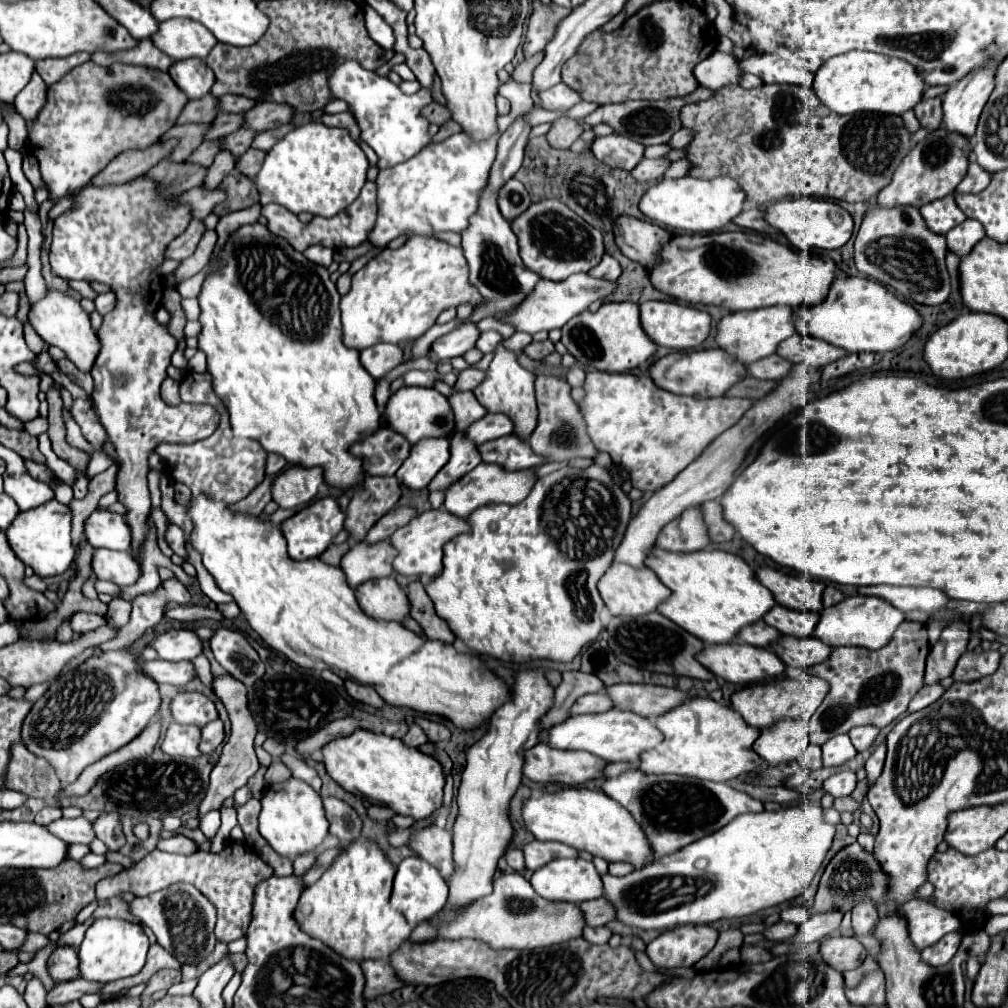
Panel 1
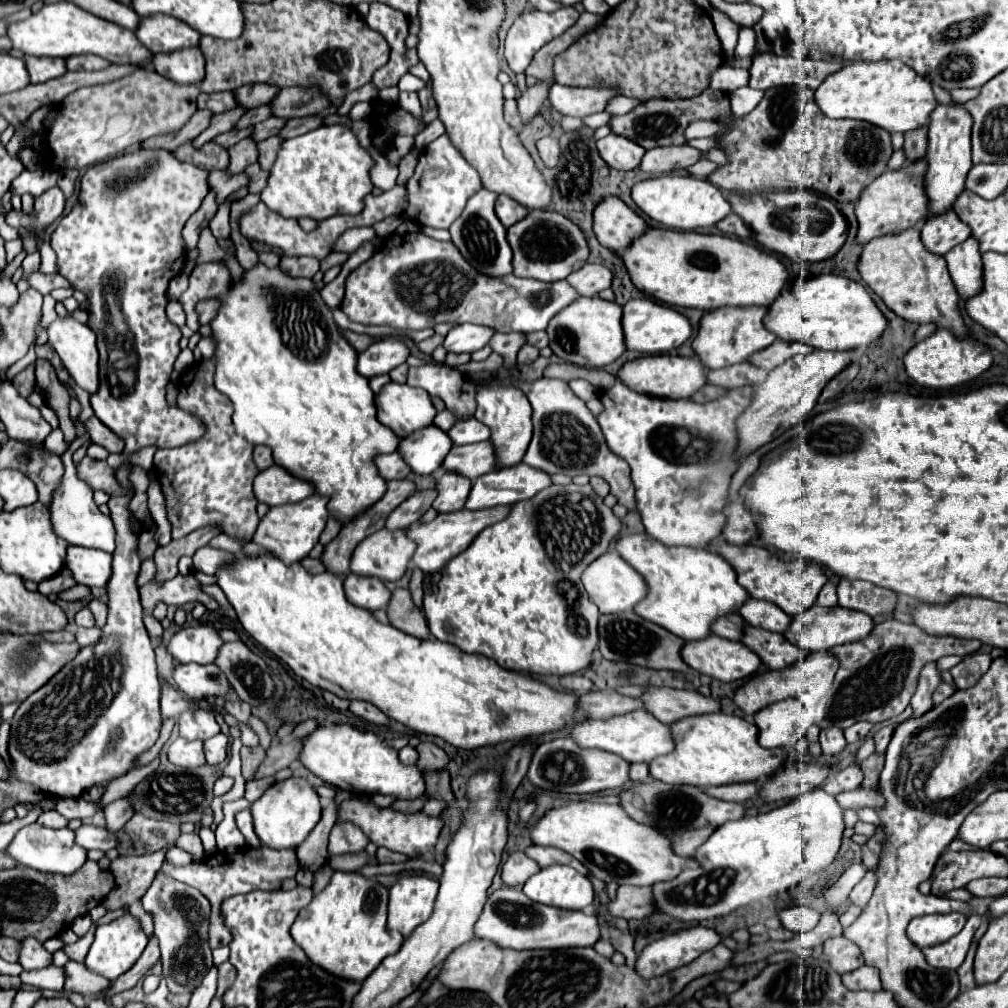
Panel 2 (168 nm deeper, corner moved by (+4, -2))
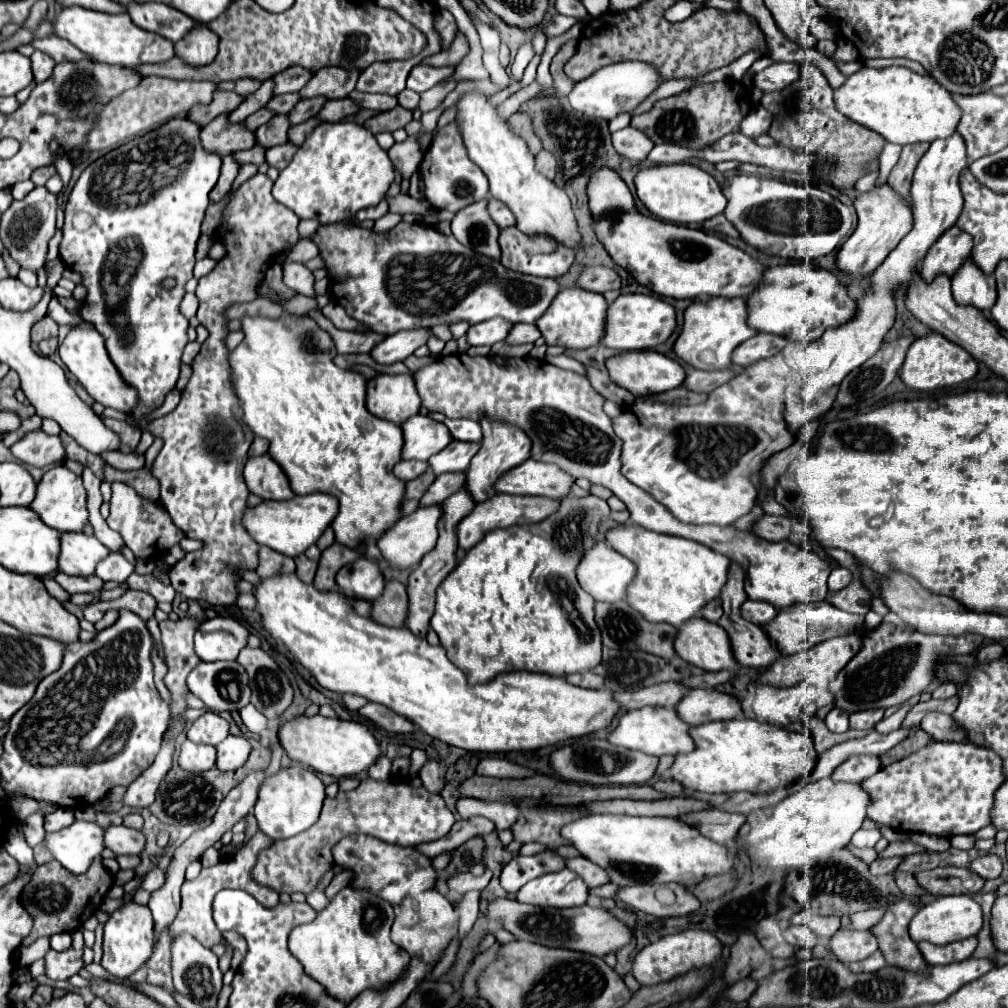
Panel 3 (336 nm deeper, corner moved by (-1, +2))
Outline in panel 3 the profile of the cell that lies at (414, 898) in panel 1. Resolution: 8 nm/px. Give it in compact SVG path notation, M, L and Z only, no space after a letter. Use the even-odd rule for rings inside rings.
M436 888L416 892L412 896L406 896L398 904L398 916L392 926L392 940L404 948L408 954L422 954L426 962L438 960L440 954L446 950L448 942L458 932L458 914L452 908L452 904L442 896Z

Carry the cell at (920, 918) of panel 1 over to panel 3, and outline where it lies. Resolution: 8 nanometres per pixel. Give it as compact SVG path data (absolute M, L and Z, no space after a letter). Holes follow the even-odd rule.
M940 896L934 902L926 904L910 922L910 938L914 942L932 942L932 944L948 944L960 938L976 936L982 928L982 912L980 906L970 896Z

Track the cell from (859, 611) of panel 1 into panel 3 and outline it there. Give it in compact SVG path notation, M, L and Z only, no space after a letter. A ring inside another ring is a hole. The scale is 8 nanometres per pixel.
M822 600L822 602L796 604L792 608L782 608L778 612L778 616L768 626L764 626L764 630L768 632L768 636L772 636L772 640L776 640L780 644L780 652L796 654L796 652L808 650L824 640L854 634L860 628L860 624L864 624L864 616L838 610L830 602Z

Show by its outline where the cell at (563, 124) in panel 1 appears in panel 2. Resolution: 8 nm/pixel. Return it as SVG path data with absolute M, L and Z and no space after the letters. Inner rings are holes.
M553 136L543 138L543 140L537 142L537 148L539 148L539 156L541 156L543 164L545 164L547 168L553 168L553 166L557 164L559 156L561 156L561 148L559 148L557 138L553 138Z

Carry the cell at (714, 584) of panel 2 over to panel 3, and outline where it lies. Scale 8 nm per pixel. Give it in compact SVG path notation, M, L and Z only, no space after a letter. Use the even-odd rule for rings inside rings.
M622 524L608 530L606 540L616 552L636 564L636 580L630 584L628 604L646 620L668 622L674 628L680 628L684 622L700 616L708 602L720 598L722 588L728 582L730 560L694 540L656 534L636 524Z

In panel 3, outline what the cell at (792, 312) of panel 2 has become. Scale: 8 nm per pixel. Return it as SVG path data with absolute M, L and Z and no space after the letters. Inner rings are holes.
M810 264L768 268L764 272L764 284L756 288L756 296L748 298L748 304L752 304L748 324L752 324L758 332L780 334L800 342L812 342L820 338L826 328L848 324L858 312L858 302L848 294L848 286L842 284L832 272Z

